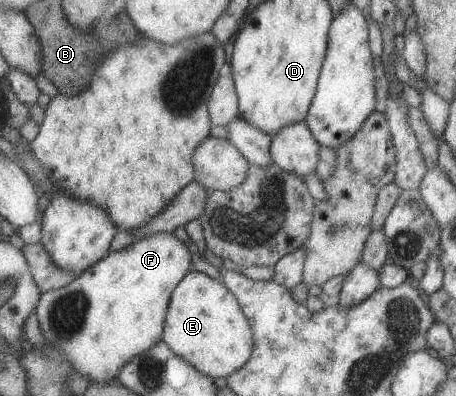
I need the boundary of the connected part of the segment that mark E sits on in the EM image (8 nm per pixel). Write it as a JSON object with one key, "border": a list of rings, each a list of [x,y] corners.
{"border":[[[200,271],[187,272],[174,287],[161,339],[174,354],[211,379],[228,376],[242,368],[254,346],[250,322],[242,314],[234,295],[222,282]]]}

